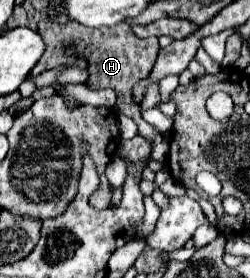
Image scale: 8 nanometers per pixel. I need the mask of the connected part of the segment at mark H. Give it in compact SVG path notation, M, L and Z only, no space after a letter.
M47 19L45 23L39 21L39 35L43 37L45 53L39 59L39 63L35 65L35 69L31 71L33 75L39 75L47 69L75 65L77 59L85 59L87 61L87 71L89 71L89 79L87 79L85 85L91 87L91 89L111 87L117 93L119 113L131 117L138 125L139 134L153 141L151 158L160 162L167 159L169 143L163 139L162 135L153 126L143 120L141 107L133 99L133 87L141 79L145 79L151 73L153 65L155 65L155 57L159 53L159 43L157 43L155 37L149 37L149 39L135 37L129 23L115 25L115 29L91 29L91 27L85 27L77 21L57 23L57 21L51 21L51 19Z

